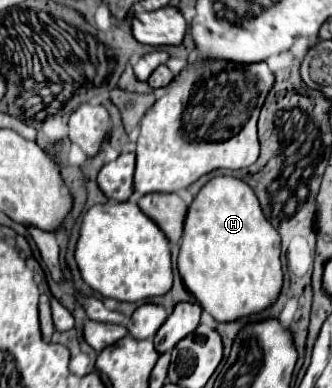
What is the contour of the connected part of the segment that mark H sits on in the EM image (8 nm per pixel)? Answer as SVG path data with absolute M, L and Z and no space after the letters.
M214 177L200 189L186 215L178 271L186 289L218 323L258 315L278 301L284 283L280 235L266 221L246 183L234 177Z

